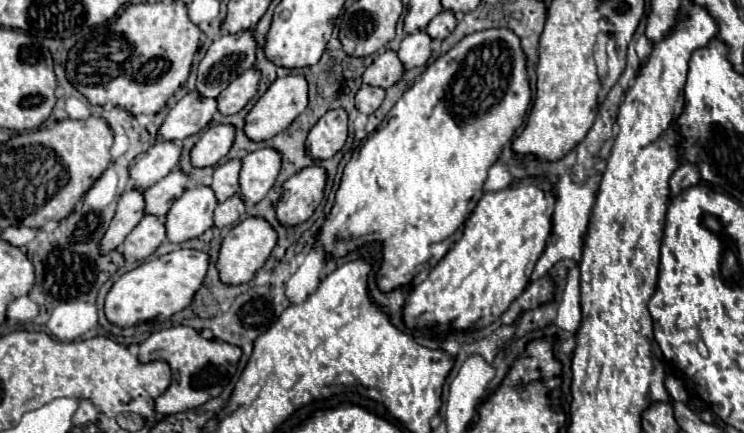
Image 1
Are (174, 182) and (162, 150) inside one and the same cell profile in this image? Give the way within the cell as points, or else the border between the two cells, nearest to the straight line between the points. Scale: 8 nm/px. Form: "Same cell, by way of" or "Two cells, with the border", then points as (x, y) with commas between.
Two cells, with the border (144, 192), (145, 189), (152, 187), (157, 181), (160, 181), (177, 168)

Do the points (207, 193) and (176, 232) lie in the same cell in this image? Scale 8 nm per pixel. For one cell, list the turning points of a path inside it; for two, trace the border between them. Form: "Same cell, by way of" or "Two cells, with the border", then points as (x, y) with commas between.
Same cell, by way of (191, 214)

